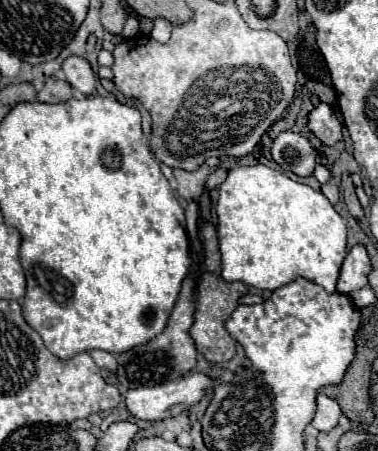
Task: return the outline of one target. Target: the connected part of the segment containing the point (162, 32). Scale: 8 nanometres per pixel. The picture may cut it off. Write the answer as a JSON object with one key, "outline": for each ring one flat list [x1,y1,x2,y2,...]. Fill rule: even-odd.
{"outline":[[155,19,155,21,153,21,151,37,153,37,155,41,159,41,159,43,167,43,169,37,171,37,171,29,173,29,173,25,171,25,169,21,165,21,165,19]]}

